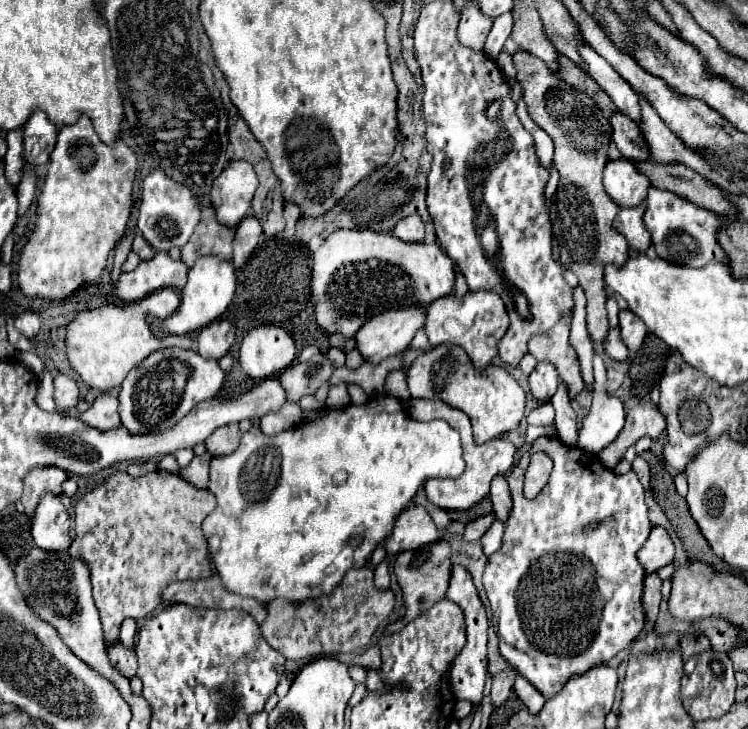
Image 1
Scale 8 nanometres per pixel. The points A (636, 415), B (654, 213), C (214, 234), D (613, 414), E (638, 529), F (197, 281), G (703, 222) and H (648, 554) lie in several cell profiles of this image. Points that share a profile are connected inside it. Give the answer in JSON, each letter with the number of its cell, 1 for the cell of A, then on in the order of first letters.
{"A":1,"B":2,"C":3,"D":4,"E":5,"F":6,"G":2,"H":7}

